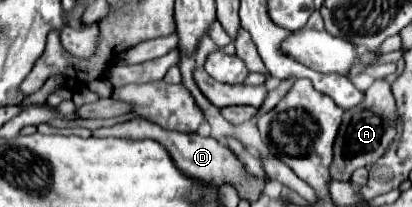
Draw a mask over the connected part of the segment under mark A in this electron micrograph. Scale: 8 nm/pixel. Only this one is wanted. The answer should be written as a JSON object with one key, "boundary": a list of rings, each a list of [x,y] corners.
{"boundary":[[[386,79],[374,81],[366,91],[364,91],[364,101],[358,107],[352,107],[350,111],[344,113],[336,143],[334,143],[334,163],[330,167],[330,173],[334,179],[340,181],[350,181],[350,175],[358,167],[374,165],[384,153],[386,147],[394,141],[396,135],[396,101],[390,89],[390,83]]]}

